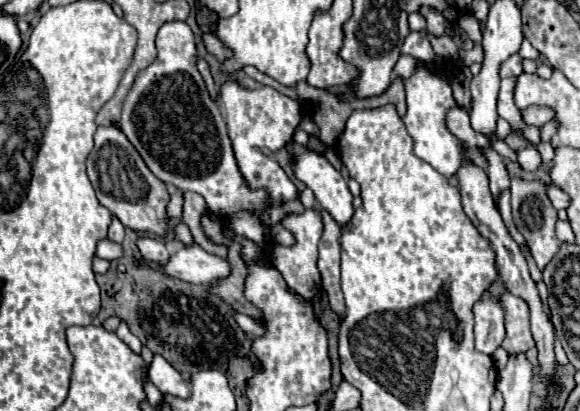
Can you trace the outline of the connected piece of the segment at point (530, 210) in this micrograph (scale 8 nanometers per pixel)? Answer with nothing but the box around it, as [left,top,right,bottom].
[512,177,560,271]

